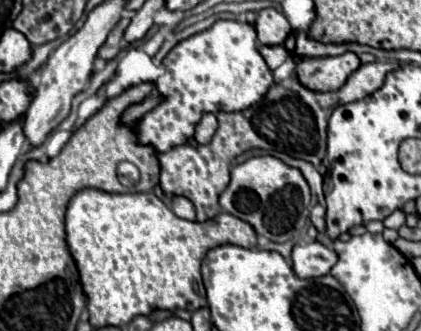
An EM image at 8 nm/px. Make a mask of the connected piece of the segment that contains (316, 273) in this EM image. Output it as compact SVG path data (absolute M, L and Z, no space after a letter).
M318 241L306 245L294 245L292 249L292 269L300 279L322 277L330 273L336 259L338 259L336 251L324 247Z

